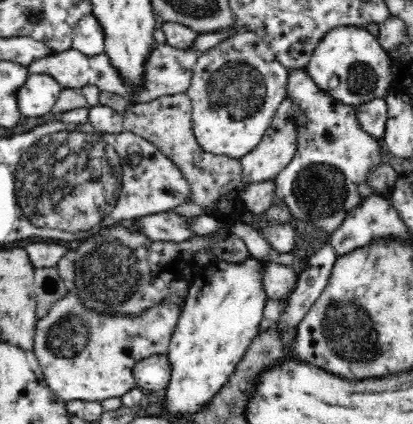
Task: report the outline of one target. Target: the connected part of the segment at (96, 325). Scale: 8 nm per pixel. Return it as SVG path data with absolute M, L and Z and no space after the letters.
M68 285L65 297L57 299L53 305L47 307L43 317L37 317L33 335L33 353L43 370L47 386L64 403L71 401L103 402L110 398L121 398L133 389L141 389L132 374L133 366L146 357L168 352L169 344L180 318L185 299L177 303L169 293L149 309L141 313L108 313L90 311L82 301L80 293L73 285Z

